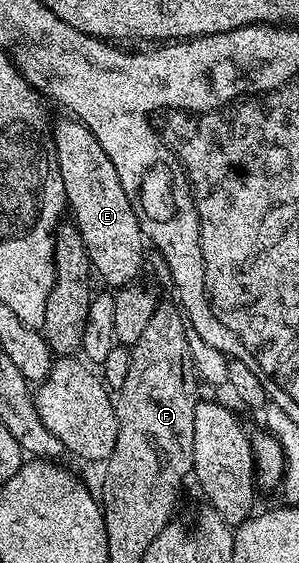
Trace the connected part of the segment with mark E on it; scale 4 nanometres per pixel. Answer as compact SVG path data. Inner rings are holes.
M67 120L57 125L55 122L51 126L67 208L76 216L74 224L82 235L82 243L86 243L95 276L97 273L106 284L112 285L108 287L131 285L139 278L136 276L146 269L144 232L134 215L130 199L126 199L126 191L122 191L122 179L118 179L118 171L114 171L110 155L102 151L102 143L94 139L94 135L81 121Z

